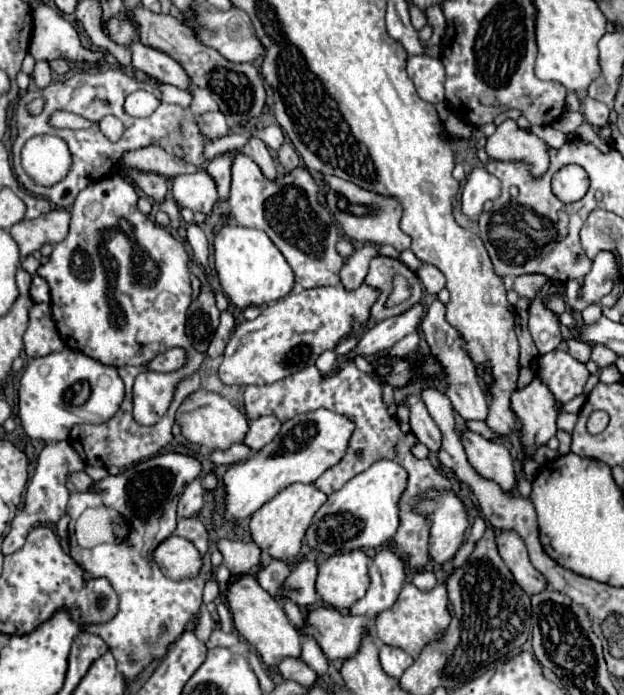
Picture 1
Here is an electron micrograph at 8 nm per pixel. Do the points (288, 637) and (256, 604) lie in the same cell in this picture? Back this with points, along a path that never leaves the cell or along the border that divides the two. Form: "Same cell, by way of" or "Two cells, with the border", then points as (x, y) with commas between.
Same cell, by way of (269, 623)

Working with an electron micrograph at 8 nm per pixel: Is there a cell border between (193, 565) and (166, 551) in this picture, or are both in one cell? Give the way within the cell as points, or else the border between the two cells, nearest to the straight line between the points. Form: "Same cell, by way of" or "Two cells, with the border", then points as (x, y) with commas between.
Same cell, by way of (165, 554)

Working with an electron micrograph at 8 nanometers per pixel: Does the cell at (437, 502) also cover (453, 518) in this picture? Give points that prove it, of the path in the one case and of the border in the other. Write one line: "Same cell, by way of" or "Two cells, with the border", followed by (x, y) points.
Same cell, by way of (444, 512)

